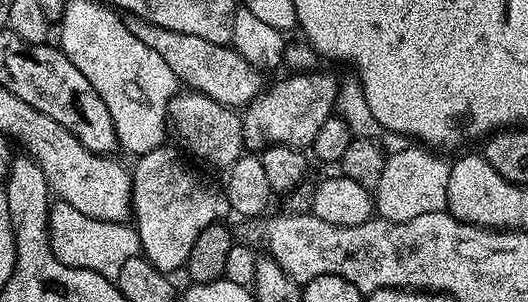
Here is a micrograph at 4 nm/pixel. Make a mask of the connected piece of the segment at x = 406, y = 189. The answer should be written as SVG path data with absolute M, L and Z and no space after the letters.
M410 146L402 153L386 157L383 172L379 176L379 182L373 189L374 211L383 220L391 222L407 222L413 218L419 218L422 214L431 214L446 209L447 179L450 178L450 163L443 160L438 153L423 146Z

